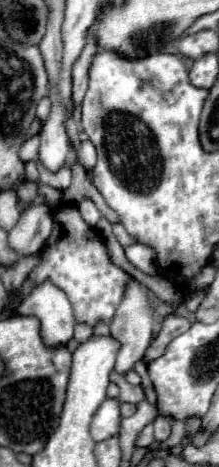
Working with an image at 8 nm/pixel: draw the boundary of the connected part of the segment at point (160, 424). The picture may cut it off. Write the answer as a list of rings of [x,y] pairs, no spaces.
[[[157,416],[157,418],[155,418],[153,428],[155,428],[155,440],[157,440],[157,442],[167,440],[169,434],[171,434],[171,424],[169,424],[169,420],[163,418],[163,416]]]

